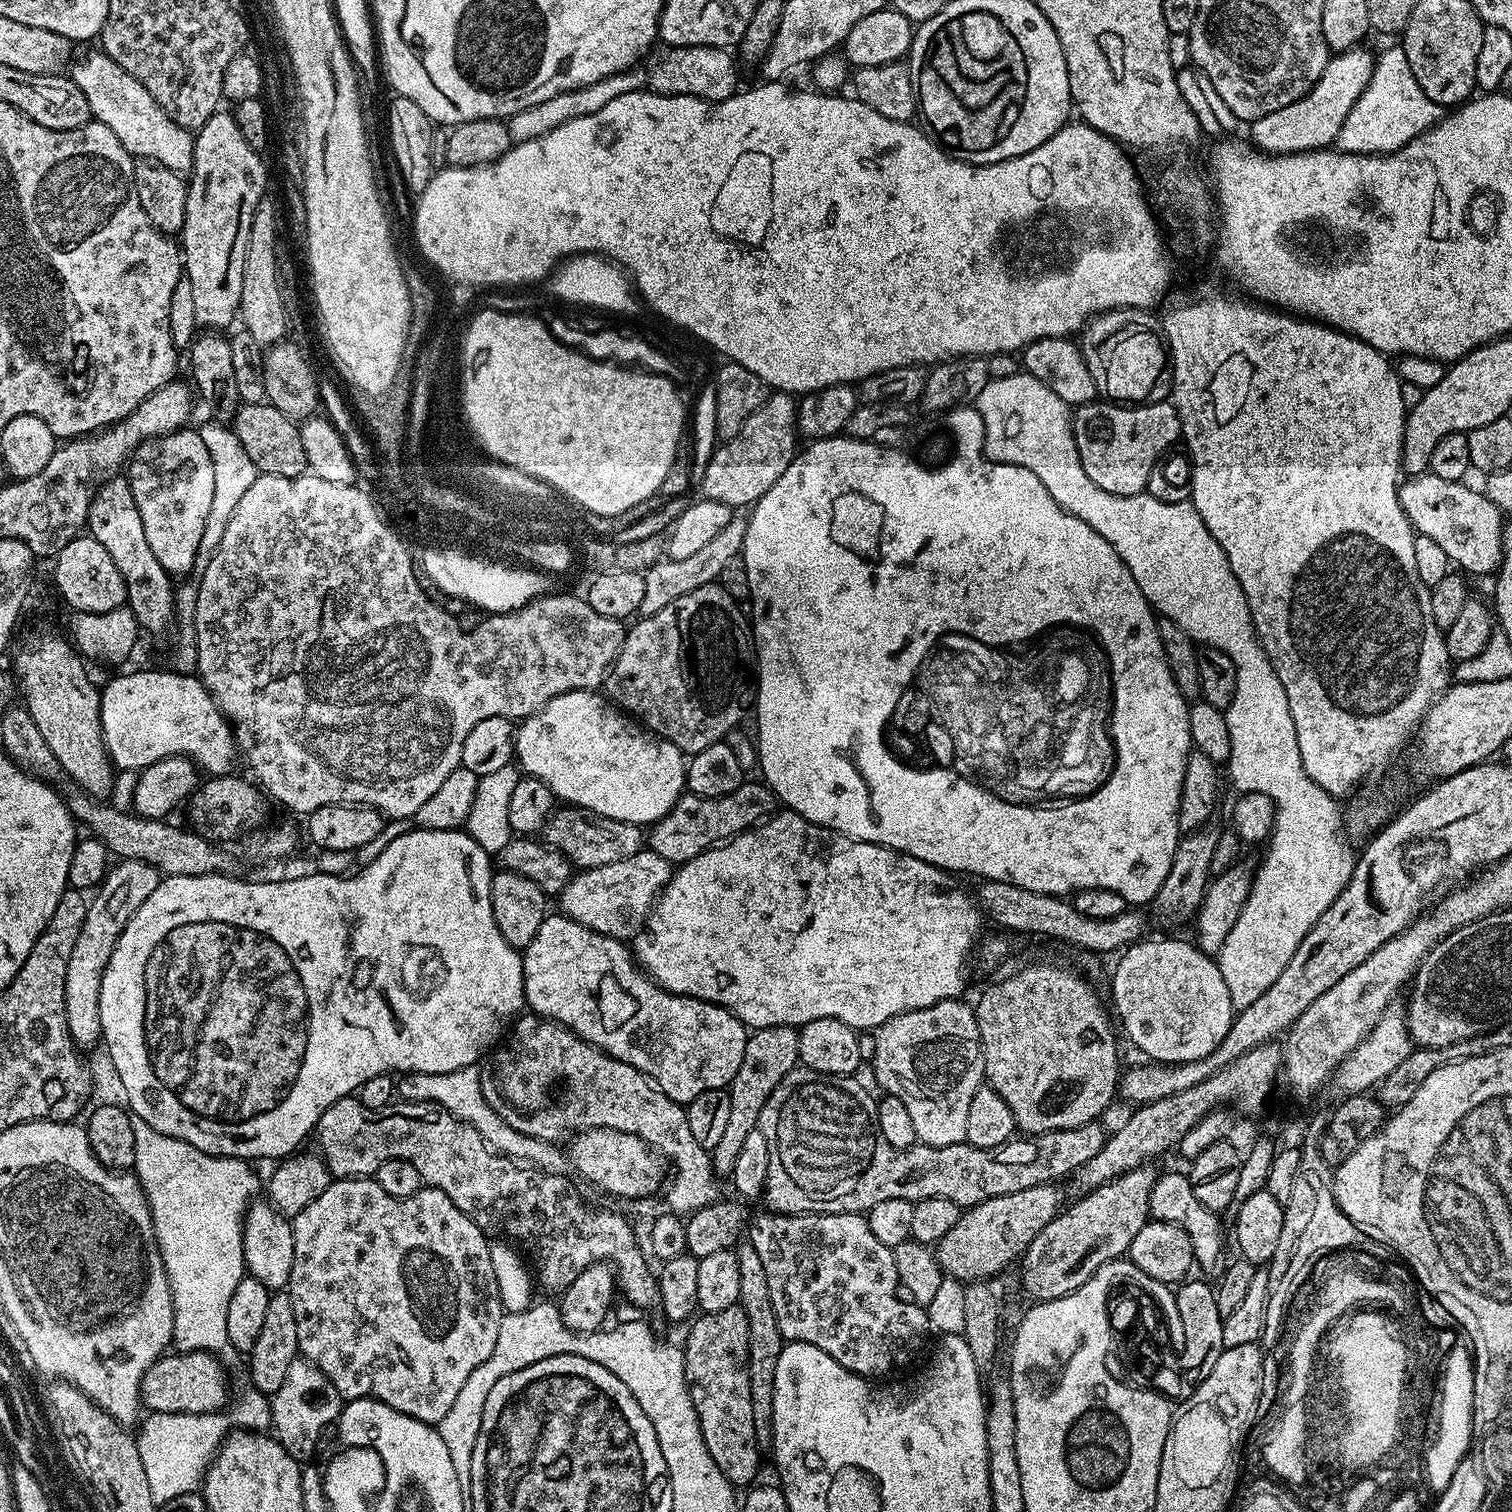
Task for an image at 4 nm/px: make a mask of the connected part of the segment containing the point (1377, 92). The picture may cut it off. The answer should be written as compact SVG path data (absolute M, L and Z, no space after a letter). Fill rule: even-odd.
M1403 47L1390 48L1383 55L1379 55L1368 89L1348 115L1348 121L1344 123L1342 140L1348 144L1361 144L1364 147L1361 149L1364 150L1384 150L1387 149L1384 148L1387 144L1392 143L1403 146L1425 131L1424 107L1424 91L1418 86L1410 70L1410 62Z

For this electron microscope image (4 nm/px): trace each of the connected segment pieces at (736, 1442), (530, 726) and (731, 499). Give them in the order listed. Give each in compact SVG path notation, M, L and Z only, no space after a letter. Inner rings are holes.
M739 1311L721 1312L710 1319L711 1328L701 1333L699 1343L686 1352L686 1371L692 1401L702 1426L702 1438L710 1458L733 1486L751 1485L760 1468L756 1445L758 1417L752 1401L752 1379L748 1373L748 1321Z
M596 690L563 692L550 698L532 715L523 717L514 732L514 760L524 772L528 771L529 777L539 780L547 791L549 788L557 801L565 800L568 803L565 805L620 824L652 826L671 813L680 795L686 792L686 756L682 749L641 726Z
M776 390L765 399L764 404L758 410L754 410L754 414L750 414L750 418L746 418L746 422L742 426L742 430L738 430L738 434L733 440L725 440L719 445L720 449L713 454L708 460L708 465L704 468L704 477L699 477L698 488L702 491L703 499L717 500L720 503L727 504L733 510L743 509L745 506L751 506L762 498L762 494L766 494L766 490L770 490L770 486L774 486L774 482L778 482L778 478L782 478L782 474L786 474L786 466L790 466L790 462L798 454L796 448L796 404L791 395L781 390Z

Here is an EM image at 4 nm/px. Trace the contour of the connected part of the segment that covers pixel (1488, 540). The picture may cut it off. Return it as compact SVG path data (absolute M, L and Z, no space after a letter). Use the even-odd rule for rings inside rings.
M1416 474L1399 485L1400 505L1413 529L1424 540L1433 540L1449 561L1465 568L1465 573L1495 573L1504 551L1502 513L1483 491L1475 492L1466 485L1431 474Z

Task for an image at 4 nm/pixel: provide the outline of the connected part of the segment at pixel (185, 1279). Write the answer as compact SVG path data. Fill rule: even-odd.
M136 1120L134 1123L134 1136L136 1146L136 1163L134 1165L135 1179L139 1180L148 1198L148 1206L152 1209L152 1227L156 1229L156 1242L160 1246L160 1254L164 1257L164 1269L168 1271L168 1283L172 1285L174 1297L174 1340L181 1344L184 1350L203 1350L213 1354L223 1353L223 1348L229 1347L228 1330L226 1320L230 1310L230 1300L234 1298L234 1292L246 1279L246 1265L244 1262L244 1224L249 1213L250 1205L253 1203L252 1196L261 1195L262 1180L256 1177L256 1172L249 1161L238 1156L211 1156L194 1146L190 1146L184 1140L175 1140L155 1132L146 1122Z

